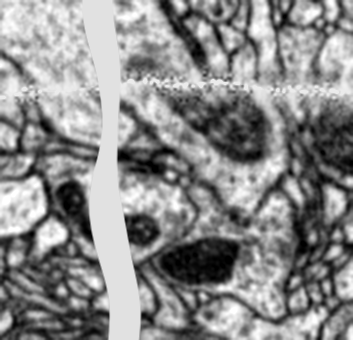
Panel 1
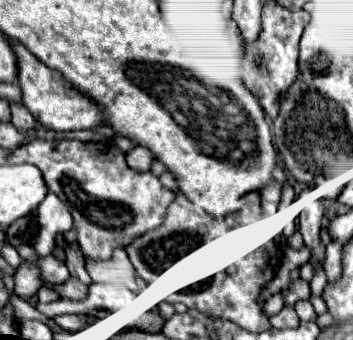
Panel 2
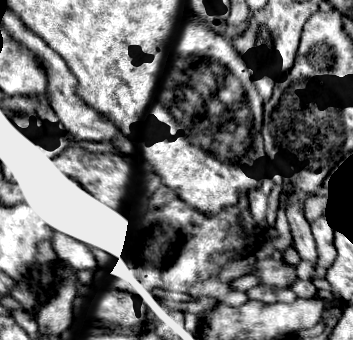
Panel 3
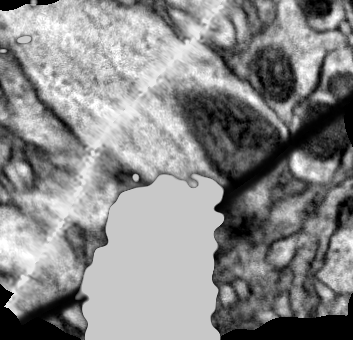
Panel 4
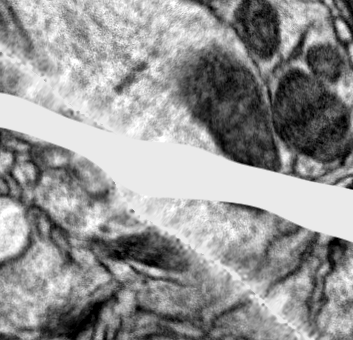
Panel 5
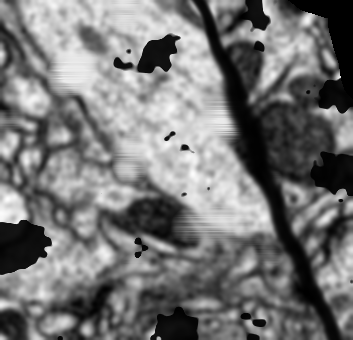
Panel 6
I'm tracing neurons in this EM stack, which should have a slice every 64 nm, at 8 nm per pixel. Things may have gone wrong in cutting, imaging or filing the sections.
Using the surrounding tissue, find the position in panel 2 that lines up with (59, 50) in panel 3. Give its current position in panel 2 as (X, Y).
(18, 33)

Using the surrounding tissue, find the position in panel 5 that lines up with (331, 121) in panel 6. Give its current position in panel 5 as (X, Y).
(343, 102)

